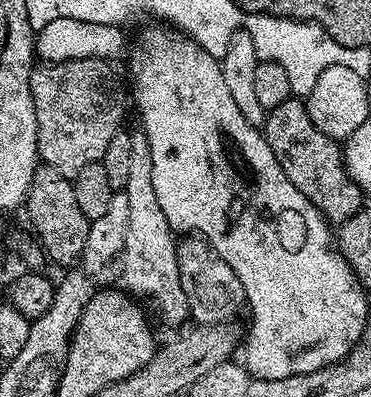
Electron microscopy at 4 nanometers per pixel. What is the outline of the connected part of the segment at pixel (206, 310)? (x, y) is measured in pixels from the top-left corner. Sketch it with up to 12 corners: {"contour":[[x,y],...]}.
{"contour":[[207,241],[177,245],[179,278],[198,325],[225,326],[246,307],[235,270]]}

